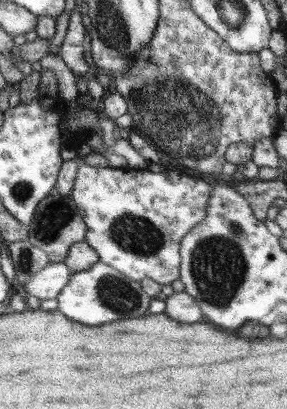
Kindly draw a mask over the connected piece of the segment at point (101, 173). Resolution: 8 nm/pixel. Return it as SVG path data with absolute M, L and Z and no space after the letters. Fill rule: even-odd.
M81 160L70 195L83 214L88 228L87 242L99 255L99 262L112 265L131 280L141 282L150 278L161 286L167 286L180 278L180 264L183 262L180 248L184 237L208 216L208 200L212 195L212 186L205 180L185 174L179 175L178 172L90 166Z

